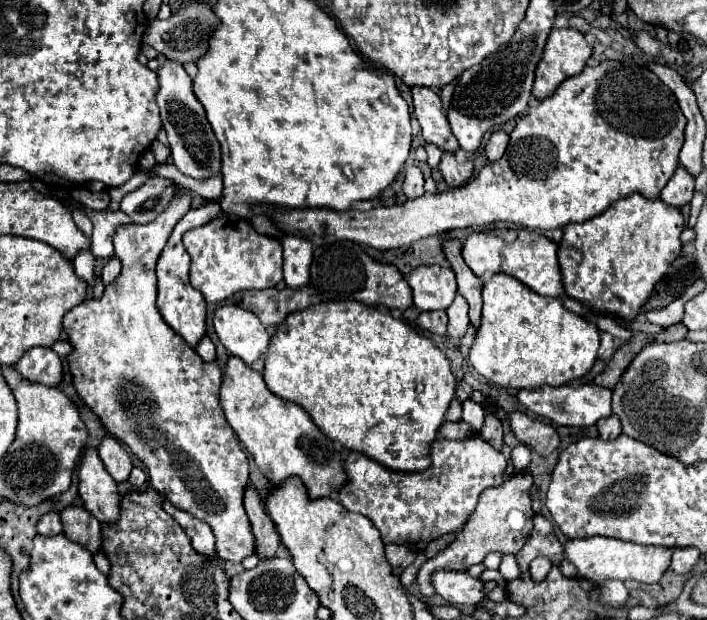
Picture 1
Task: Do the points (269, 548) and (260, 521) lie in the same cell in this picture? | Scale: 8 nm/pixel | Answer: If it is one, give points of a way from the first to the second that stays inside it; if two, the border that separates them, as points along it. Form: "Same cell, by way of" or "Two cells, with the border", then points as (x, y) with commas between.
Same cell, by way of (258, 532)

